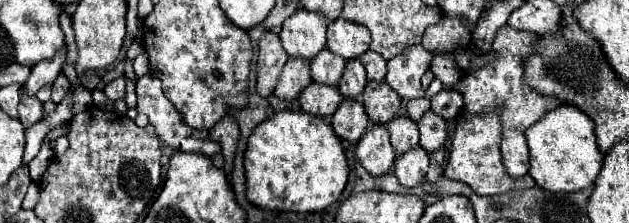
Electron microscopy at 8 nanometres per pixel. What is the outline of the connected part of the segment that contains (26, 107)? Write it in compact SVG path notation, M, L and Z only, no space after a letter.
M20 90L20 106L18 106L18 120L24 124L24 128L36 124L38 120L42 120L44 110L42 110L42 102L36 96L28 96L24 94L24 90Z

